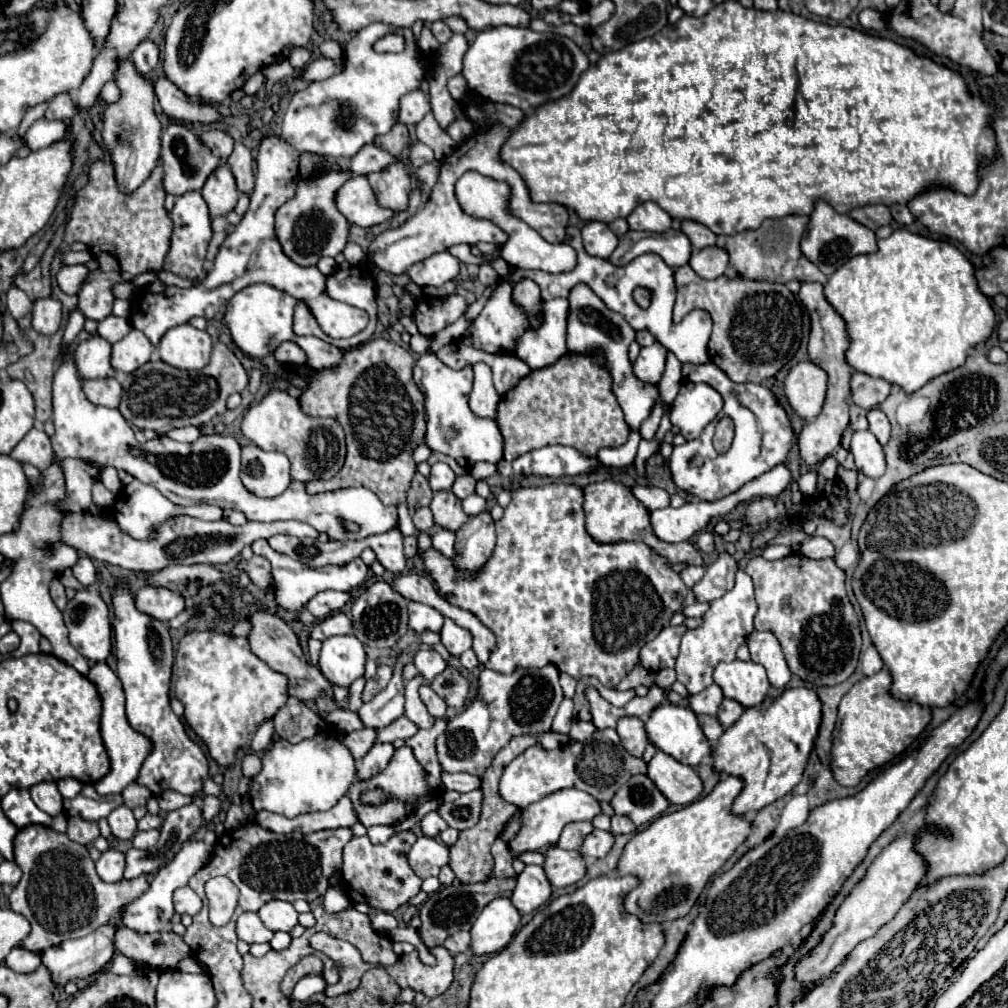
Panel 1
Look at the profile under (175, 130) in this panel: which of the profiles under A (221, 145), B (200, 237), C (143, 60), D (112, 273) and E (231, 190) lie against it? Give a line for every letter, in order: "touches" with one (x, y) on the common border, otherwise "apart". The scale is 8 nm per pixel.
A: touches (208, 148)
B: touches (188, 192)
C: apart
D: touches (163, 175)
E: touches (209, 175)

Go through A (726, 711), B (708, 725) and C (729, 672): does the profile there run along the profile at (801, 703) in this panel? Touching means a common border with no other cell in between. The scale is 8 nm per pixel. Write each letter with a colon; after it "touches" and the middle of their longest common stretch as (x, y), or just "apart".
A: touches (735, 721)
B: touches (718, 738)
C: touches (755, 705)

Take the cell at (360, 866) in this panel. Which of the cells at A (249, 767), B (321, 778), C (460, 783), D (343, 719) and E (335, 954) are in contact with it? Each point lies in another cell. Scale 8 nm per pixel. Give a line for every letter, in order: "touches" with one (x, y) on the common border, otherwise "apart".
A: apart
B: apart
C: apart
D: apart
E: apart

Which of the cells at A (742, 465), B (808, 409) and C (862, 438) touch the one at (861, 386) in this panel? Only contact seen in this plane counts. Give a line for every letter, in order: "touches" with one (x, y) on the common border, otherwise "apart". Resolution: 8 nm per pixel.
A: apart
B: apart
C: apart

